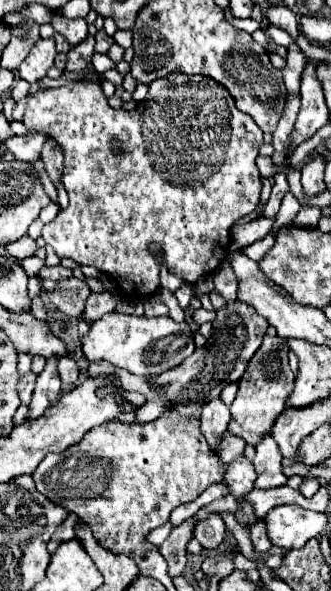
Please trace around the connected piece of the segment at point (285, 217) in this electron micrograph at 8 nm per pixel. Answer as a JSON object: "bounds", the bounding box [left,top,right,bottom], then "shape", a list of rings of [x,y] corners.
{"bounds":[271,191,301,237],"shape":[[[287,191],[287,195],[285,195],[283,201],[281,201],[281,209],[279,209],[277,217],[275,217],[275,225],[273,225],[273,229],[271,229],[271,235],[273,235],[273,237],[277,235],[277,231],[279,231],[281,227],[293,223],[295,215],[299,213],[299,207],[301,207],[299,199],[297,199],[291,191]]]}

